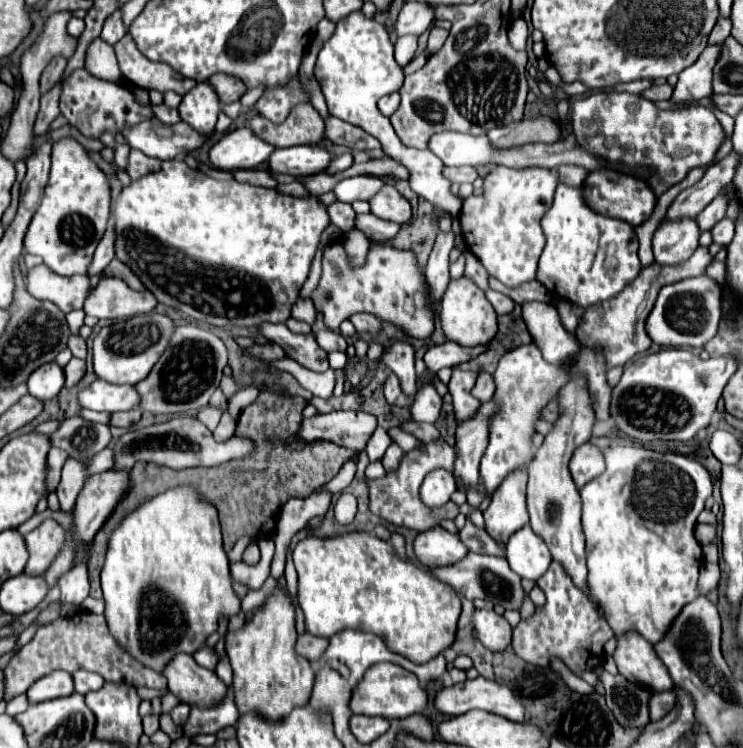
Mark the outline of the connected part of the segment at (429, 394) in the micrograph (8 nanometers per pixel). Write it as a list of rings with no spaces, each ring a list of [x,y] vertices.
[[[423,386],[417,394],[415,404],[411,406],[411,416],[415,422],[429,422],[435,424],[441,414],[441,396],[433,386]]]

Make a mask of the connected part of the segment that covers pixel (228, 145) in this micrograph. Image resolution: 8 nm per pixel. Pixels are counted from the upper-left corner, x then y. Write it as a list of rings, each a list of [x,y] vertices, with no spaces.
[[[243,126],[223,134],[223,138],[209,150],[209,160],[215,168],[221,170],[239,170],[239,168],[257,168],[267,162],[275,146],[267,144]]]

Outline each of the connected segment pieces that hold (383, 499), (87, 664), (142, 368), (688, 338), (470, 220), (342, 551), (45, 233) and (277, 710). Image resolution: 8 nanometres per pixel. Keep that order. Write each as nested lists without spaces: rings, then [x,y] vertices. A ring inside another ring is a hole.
[[[437,440],[431,444],[423,444],[419,450],[407,452],[399,470],[397,472],[387,472],[385,478],[381,480],[371,480],[369,482],[369,498],[371,498],[371,512],[381,516],[383,520],[395,524],[395,526],[405,526],[405,528],[413,528],[413,530],[427,530],[433,528],[437,524],[437,520],[441,518],[449,518],[453,520],[457,516],[457,506],[453,502],[449,502],[447,506],[439,508],[439,510],[431,510],[427,506],[423,506],[423,502],[419,500],[419,482],[423,482],[423,478],[437,470],[437,468],[445,468],[449,472],[453,472],[453,464],[455,464],[455,448],[449,446],[445,440]]]
[[[81,612],[79,618],[77,614],[73,614],[41,626],[33,640],[11,658],[9,666],[5,668],[5,702],[13,700],[19,694],[25,694],[27,688],[43,674],[51,674],[55,670],[65,670],[71,674],[79,668],[93,670],[111,682],[135,682],[137,686],[157,690],[167,688],[167,680],[163,674],[135,662],[135,658],[131,658],[131,654],[127,654],[127,650],[119,646],[119,642],[111,636],[111,630],[107,628],[105,616]]]
[[[157,312],[115,322],[115,326],[103,326],[93,338],[95,376],[111,384],[137,384],[151,372],[151,368],[167,348],[171,332],[173,332],[173,320]]]
[[[687,278],[669,286],[663,286],[657,302],[647,318],[647,334],[649,338],[659,346],[691,346],[691,348],[703,348],[705,342],[709,342],[719,326],[721,320],[721,290],[719,286],[707,278]]]
[[[495,166],[485,178],[483,194],[463,200],[459,214],[461,232],[467,248],[481,260],[485,270],[507,288],[519,288],[535,280],[537,260],[543,252],[545,236],[541,216],[551,208],[557,186],[557,170],[547,168],[507,168]]]
[[[347,532],[329,538],[309,534],[297,542],[293,562],[299,574],[299,606],[305,614],[305,628],[313,636],[329,638],[343,628],[373,632],[385,640],[391,652],[403,654],[417,664],[435,658],[455,640],[457,618],[461,614],[457,592],[411,560],[399,558],[391,542],[379,540],[371,532]]]
[[[73,138],[53,144],[51,174],[41,200],[27,228],[25,252],[41,256],[43,264],[59,276],[87,274],[93,252],[105,234],[109,220],[109,180],[87,156],[87,150]]]
[[[275,584],[267,600],[239,628],[227,634],[225,650],[233,668],[233,690],[239,712],[257,710],[273,720],[283,718],[291,708],[307,704],[315,684],[315,668],[295,652],[297,644],[295,604],[287,586]]]

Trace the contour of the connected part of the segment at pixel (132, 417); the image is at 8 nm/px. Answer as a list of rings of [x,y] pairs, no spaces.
[[[135,408],[135,410],[127,410],[127,412],[115,412],[111,414],[109,418],[109,426],[119,426],[119,428],[129,428],[133,426],[135,422],[139,422],[141,418],[141,412]]]

